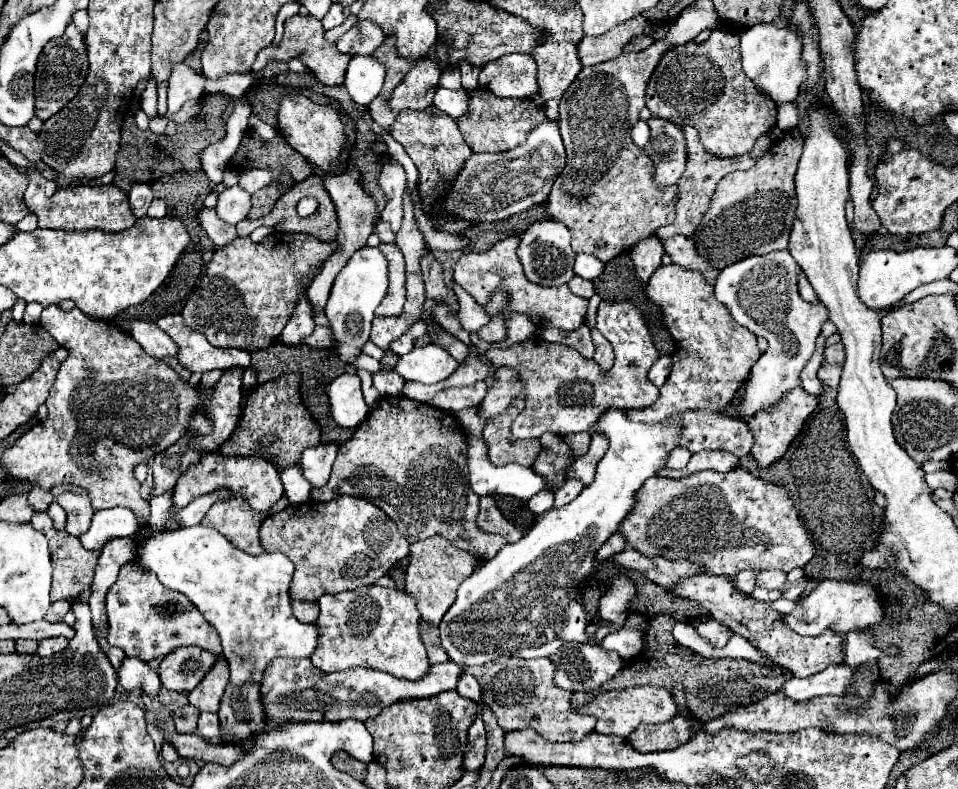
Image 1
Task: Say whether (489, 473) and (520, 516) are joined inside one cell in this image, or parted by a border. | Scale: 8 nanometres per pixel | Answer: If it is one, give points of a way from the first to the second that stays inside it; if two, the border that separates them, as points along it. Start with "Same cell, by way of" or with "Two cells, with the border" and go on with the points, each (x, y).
Two cells, with the border (492, 495), (502, 494), (505, 496), (512, 496), (527, 501)

